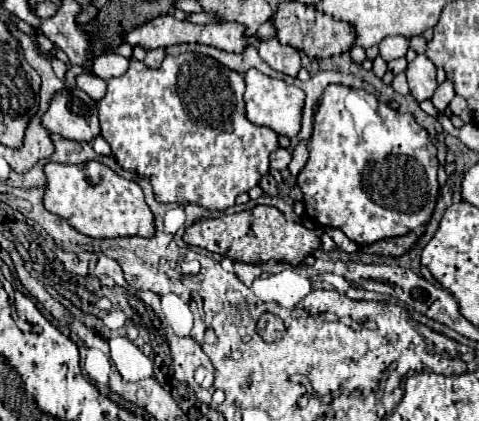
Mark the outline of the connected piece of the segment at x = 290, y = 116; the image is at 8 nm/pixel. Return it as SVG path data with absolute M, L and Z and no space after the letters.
M249 68L245 72L245 108L247 108L247 118L255 124L255 126L265 126L275 130L281 136L293 138L299 134L301 130L301 110L305 104L305 92L293 84L287 84L283 80L265 76L263 72Z

